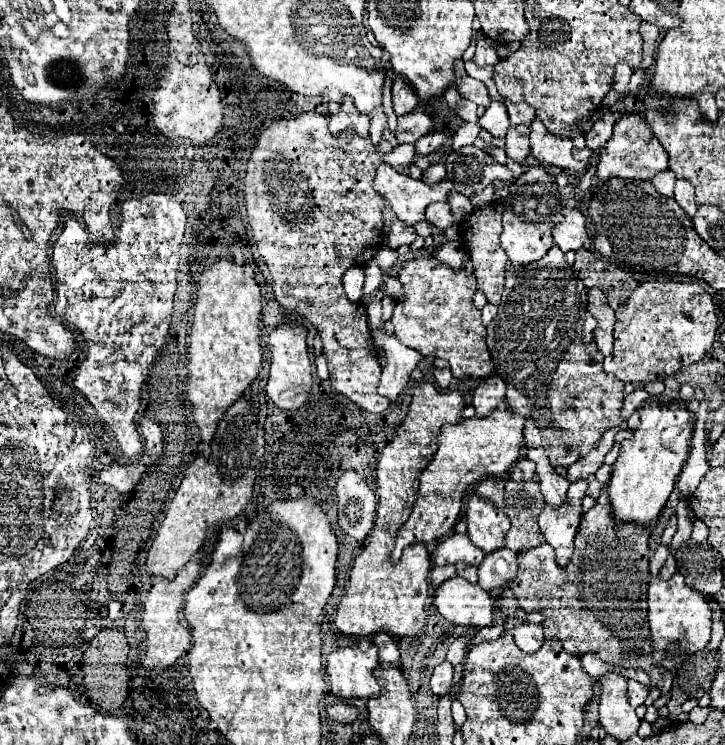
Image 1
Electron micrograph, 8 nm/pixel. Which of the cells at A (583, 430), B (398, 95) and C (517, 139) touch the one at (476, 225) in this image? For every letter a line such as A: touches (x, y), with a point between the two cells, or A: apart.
A: touches (502, 289)
B: apart
C: apart

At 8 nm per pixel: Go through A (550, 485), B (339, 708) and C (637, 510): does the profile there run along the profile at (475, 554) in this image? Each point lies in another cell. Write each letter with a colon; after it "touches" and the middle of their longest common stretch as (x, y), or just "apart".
A: apart
B: apart
C: apart

